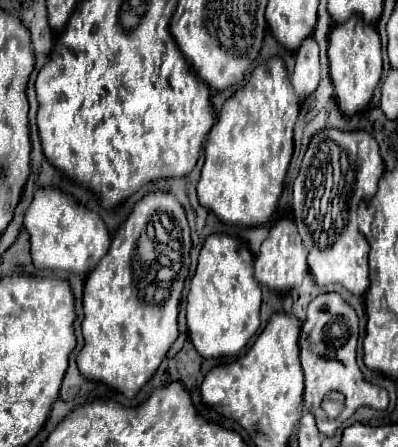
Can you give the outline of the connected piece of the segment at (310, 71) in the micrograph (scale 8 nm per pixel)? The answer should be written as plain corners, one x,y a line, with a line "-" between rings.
307,37
297,51
297,63
291,83
301,101
315,93
319,85
319,45
313,37

